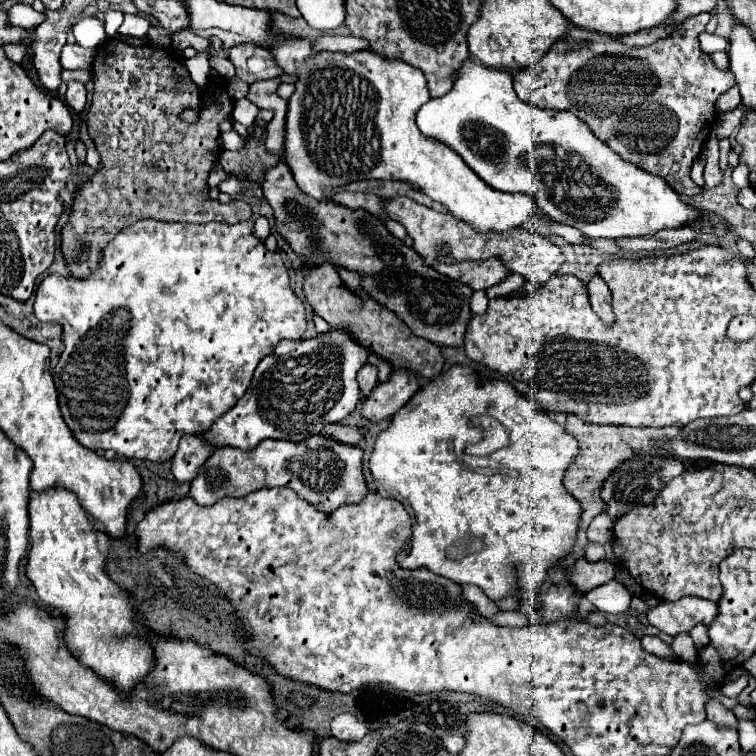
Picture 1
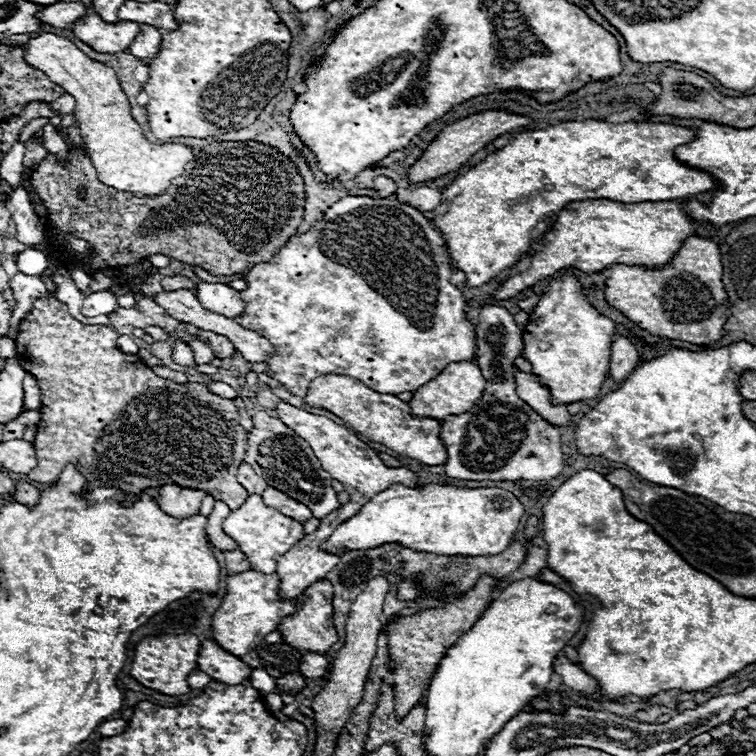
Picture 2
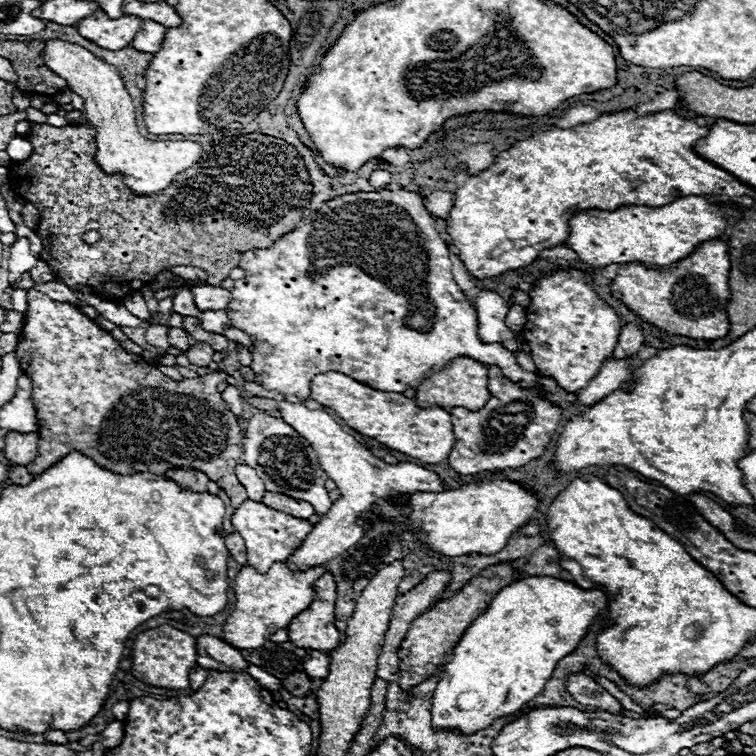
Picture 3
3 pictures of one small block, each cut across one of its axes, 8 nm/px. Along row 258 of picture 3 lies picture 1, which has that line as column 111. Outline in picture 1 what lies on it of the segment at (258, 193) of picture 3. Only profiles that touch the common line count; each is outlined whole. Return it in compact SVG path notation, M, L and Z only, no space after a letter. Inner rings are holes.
M106 40L98 46L94 66L94 94L88 112L88 132L94 140L98 154L102 156L102 170L98 170L90 180L86 180L78 192L70 210L70 220L62 232L62 252L72 276L88 276L96 270L102 250L106 244L120 232L120 228L128 228L136 220L154 218L164 222L224 222L236 224L244 222L252 216L250 206L244 200L230 200L228 204L220 204L218 200L208 200L206 178L218 160L222 148L218 144L218 124L230 118L232 100L222 86L208 84L206 90L214 92L220 98L220 106L202 108L198 122L188 124L180 120L182 110L196 108L200 104L200 90L190 80L190 74L184 66L184 60L170 56L170 50L150 48L150 46L128 46L124 42Z

